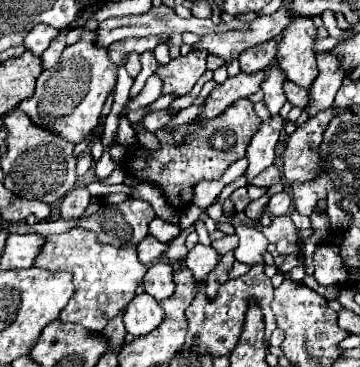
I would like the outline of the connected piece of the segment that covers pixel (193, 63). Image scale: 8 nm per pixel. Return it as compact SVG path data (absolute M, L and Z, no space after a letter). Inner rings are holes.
M191 50L187 56L179 56L167 66L159 66L157 74L163 78L163 94L187 94L207 70L205 58L207 52Z

